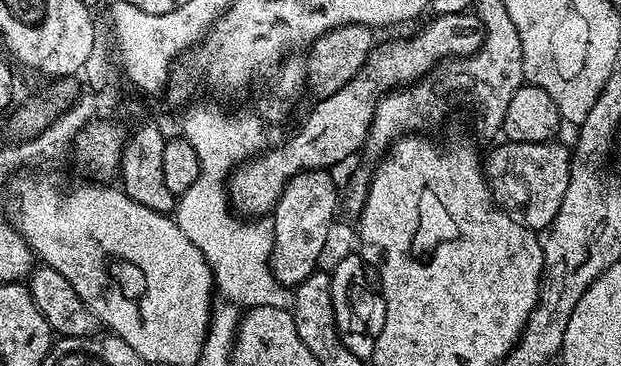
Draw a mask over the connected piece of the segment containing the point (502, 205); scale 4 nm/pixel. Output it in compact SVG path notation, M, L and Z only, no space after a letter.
M504 142L488 157L483 160L485 180L489 183L489 192L493 195L493 201L497 203L500 211L507 213L515 222L534 230L545 230L552 225L557 217L559 206L567 194L567 182L569 181L569 166L571 163L570 149L565 149L557 142L544 144L528 144L527 142Z

